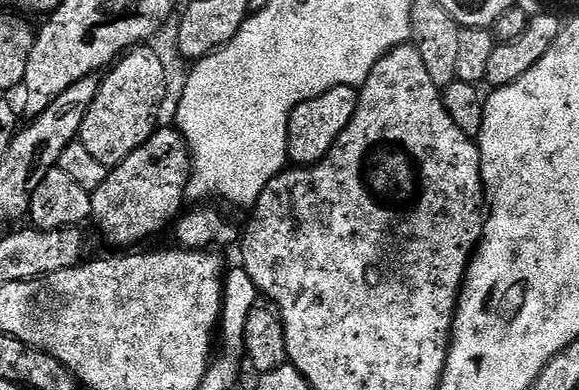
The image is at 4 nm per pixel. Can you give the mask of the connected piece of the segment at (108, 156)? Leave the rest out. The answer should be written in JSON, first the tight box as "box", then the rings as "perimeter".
{"box":[77,44,166,168],"perimeter":[[[139,44],[134,49],[127,50],[109,67],[105,75],[107,78],[103,77],[98,83],[96,100],[92,100],[92,108],[88,108],[88,116],[84,116],[84,124],[80,124],[77,141],[82,142],[84,148],[88,148],[88,153],[93,159],[109,168],[119,166],[125,158],[132,156],[136,148],[143,146],[153,136],[159,125],[158,109],[166,98],[166,66],[152,47],[150,44]]]}

